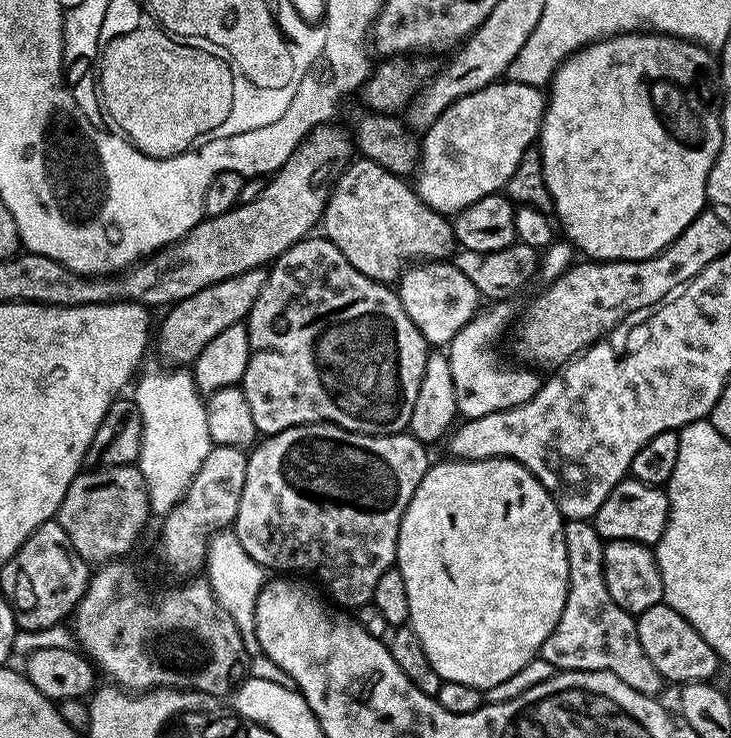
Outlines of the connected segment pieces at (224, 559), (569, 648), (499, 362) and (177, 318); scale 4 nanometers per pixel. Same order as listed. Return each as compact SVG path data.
M221 530L209 539L206 579L222 610L234 618L234 626L238 626L238 634L242 634L242 646L248 657L259 657L261 651L256 633L256 603L266 583L266 572L258 562L254 562L254 558L250 558L250 554L246 554L246 550L242 550L242 542L238 542L235 531Z
M565 520L564 537L566 538L566 562L568 563L568 593L566 594L566 602L562 606L562 618L558 618L558 626L554 626L554 630L550 630L550 638L546 638L546 642L541 646L539 659L550 662L553 670L561 672L609 672L622 678L622 682L626 682L626 686L638 690L638 694L653 698L659 697L661 695L659 692L666 687L666 681L662 674L658 674L658 670L654 670L654 662L650 662L650 658L646 658L646 650L642 650L642 642L638 642L636 616L622 610L622 606L618 606L618 602L614 602L614 598L610 598L610 590L606 590L606 578L604 577L604 546L606 542L598 534L595 523L592 520Z
M498 300L489 303L487 306L481 307L479 312L474 314L474 318L470 318L470 322L466 322L466 326L462 326L462 330L458 330L458 334L454 334L454 338L448 345L446 345L446 355L450 362L450 375L454 377L454 398L456 399L456 411L464 420L473 420L474 418L482 418L485 414L494 414L495 412L501 412L502 410L510 410L514 406L522 406L526 402L530 402L530 398L534 398L534 394L538 394L540 385L542 383L542 376L539 371L533 370L528 366L515 366L516 368L507 368L504 365L504 360L500 357L500 335L504 331L511 329L514 324L514 316L512 320L512 307L513 305L506 300Z
M265 267L255 268L252 271L246 271L245 274L235 275L234 278L224 279L222 282L215 283L214 286L208 286L205 290L198 291L197 294L190 294L190 298L179 300L178 303L171 305L167 309L168 312L164 316L164 321L159 321L158 332L160 328L160 352L169 360L172 366L188 366L198 358L198 354L202 354L202 350L206 350L206 345L218 334L222 334L222 330L227 330L235 324L243 324L248 319L250 310L254 306L254 302L258 302L258 296L262 292L265 285L268 271Z

